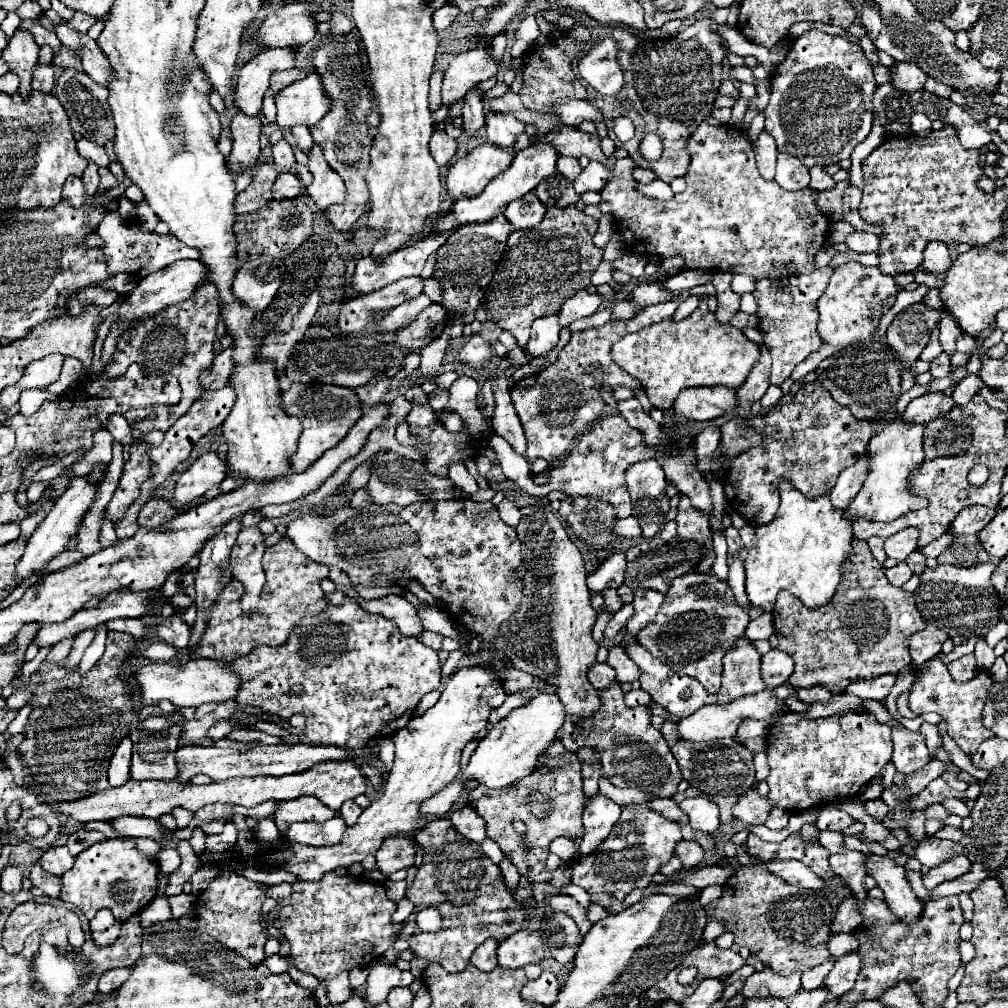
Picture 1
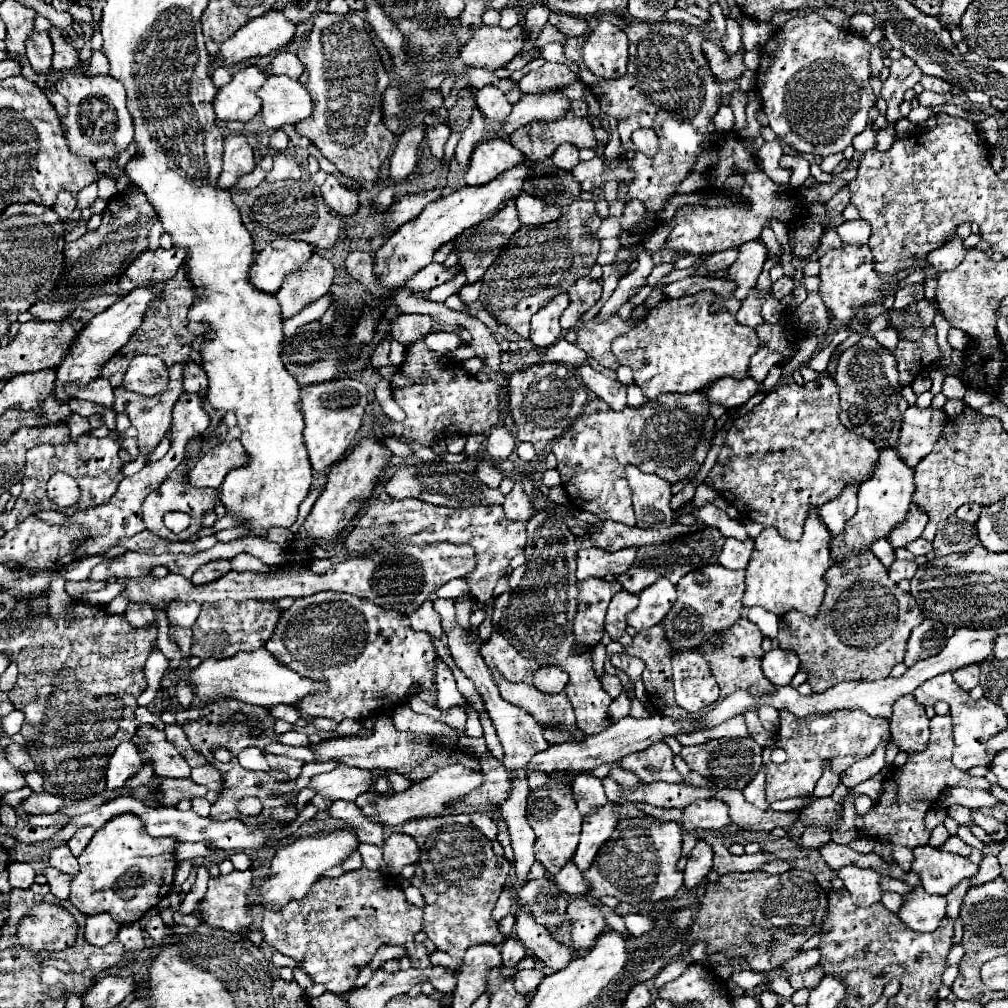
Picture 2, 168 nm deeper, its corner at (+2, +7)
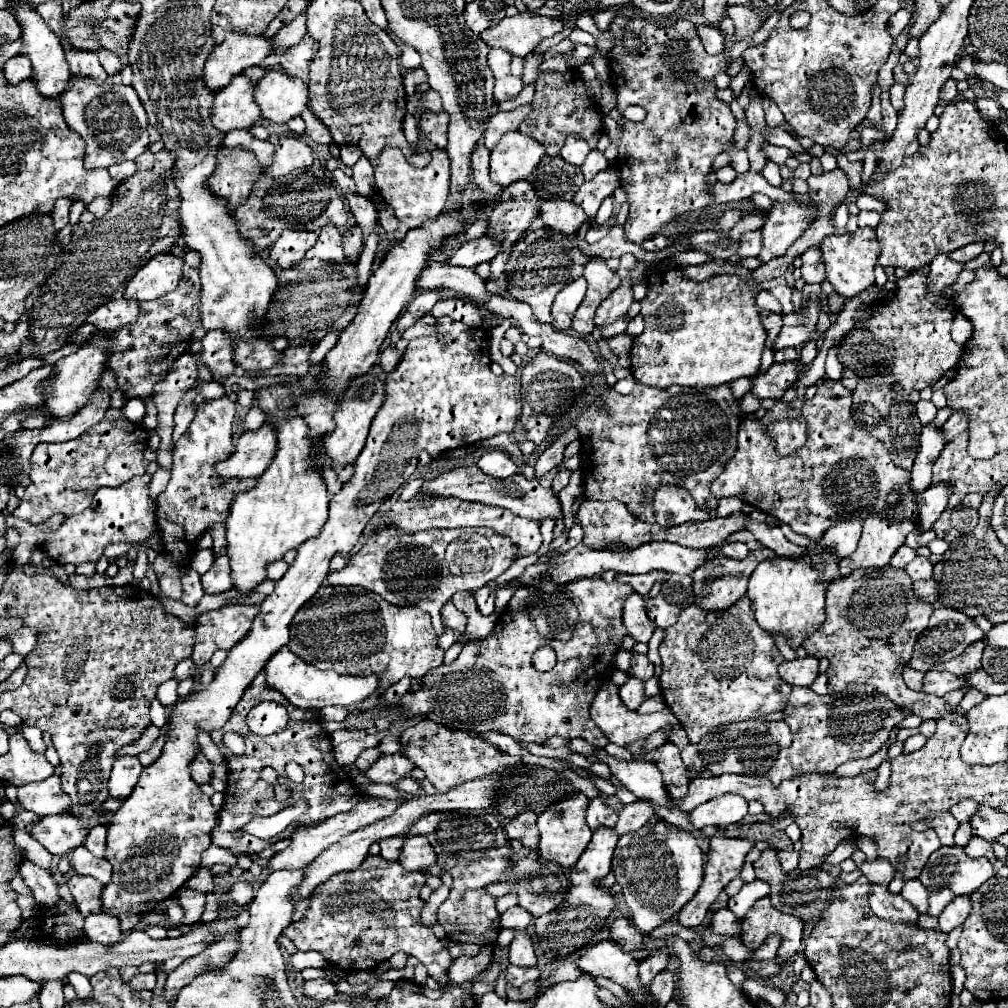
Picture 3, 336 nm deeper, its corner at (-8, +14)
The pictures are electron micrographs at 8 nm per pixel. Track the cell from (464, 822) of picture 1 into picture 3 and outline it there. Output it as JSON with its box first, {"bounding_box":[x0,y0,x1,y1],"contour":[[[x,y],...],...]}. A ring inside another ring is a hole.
{"bounding_box":[505,811,539,850],"contour":[[[523,811],[515,819],[505,823],[505,833],[508,839],[519,840],[525,848],[534,850],[539,843],[537,837],[537,815],[531,811]]]}

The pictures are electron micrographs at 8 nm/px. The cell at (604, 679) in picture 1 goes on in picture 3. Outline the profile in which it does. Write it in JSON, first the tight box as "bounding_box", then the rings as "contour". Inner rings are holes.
{"bounding_box":[619,677,645,709],"contour":[[[629,677],[621,687],[619,687],[619,695],[621,695],[621,701],[629,707],[629,709],[637,709],[643,699],[645,699],[645,693],[643,693],[643,681],[639,681],[637,677]]]}

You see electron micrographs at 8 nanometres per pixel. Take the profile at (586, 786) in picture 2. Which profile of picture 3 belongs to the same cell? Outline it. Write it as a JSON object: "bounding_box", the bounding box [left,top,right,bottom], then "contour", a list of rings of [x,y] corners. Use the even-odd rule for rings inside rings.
{"bounding_box":[587,793,619,829],"contour":[[[599,793],[597,797],[589,799],[589,805],[587,805],[587,825],[591,829],[597,829],[599,825],[615,827],[619,813],[615,811],[615,807],[611,807],[607,803],[607,799],[609,799],[609,795],[605,795],[605,793]]]}

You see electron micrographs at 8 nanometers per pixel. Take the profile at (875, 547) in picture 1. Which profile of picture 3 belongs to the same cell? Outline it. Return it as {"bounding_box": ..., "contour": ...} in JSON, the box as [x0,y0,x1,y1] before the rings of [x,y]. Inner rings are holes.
{"bounding_box":[889,545,917,569],"contour":[[[901,545],[901,547],[897,549],[897,553],[891,557],[889,565],[891,565],[891,567],[897,567],[897,569],[903,569],[909,561],[913,561],[913,557],[915,557],[915,555],[917,555],[917,553],[915,553],[911,547]]]}

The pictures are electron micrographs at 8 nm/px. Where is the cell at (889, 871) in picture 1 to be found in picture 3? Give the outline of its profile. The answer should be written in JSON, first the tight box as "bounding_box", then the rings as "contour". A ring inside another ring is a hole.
{"bounding_box":[937,895,971,933],"contour":[[[967,895],[955,897],[955,899],[941,911],[941,915],[937,917],[939,929],[945,931],[945,933],[949,933],[953,927],[961,925],[961,923],[965,921],[965,917],[969,915],[969,905],[971,905],[971,901],[969,901]]]}

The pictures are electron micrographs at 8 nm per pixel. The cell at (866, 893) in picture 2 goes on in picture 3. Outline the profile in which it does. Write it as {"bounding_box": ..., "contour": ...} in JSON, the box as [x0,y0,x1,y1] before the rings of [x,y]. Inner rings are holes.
{"bounding_box":[869,885,919,923],"contour":[[[871,885],[869,905],[877,917],[885,917],[889,921],[909,921],[917,923],[919,911],[901,897],[901,893],[891,893],[885,885]]]}

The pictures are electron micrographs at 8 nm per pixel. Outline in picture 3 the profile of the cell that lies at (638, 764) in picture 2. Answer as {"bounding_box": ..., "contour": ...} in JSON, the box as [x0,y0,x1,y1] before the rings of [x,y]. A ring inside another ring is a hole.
{"bounding_box":[649,741,689,797],"contour":[[[671,741],[663,743],[661,747],[649,751],[651,761],[657,765],[657,769],[661,769],[667,785],[669,785],[669,793],[671,797],[683,797],[687,793],[687,785],[689,785],[689,777],[687,777],[687,769],[679,757],[679,747],[673,745]]]}

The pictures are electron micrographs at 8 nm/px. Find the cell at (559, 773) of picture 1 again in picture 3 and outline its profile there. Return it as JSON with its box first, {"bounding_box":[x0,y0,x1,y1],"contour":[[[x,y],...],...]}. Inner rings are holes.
{"bounding_box":[537,791,591,869],"contour":[[[577,791],[571,793],[569,797],[563,797],[561,801],[553,803],[549,809],[541,811],[537,815],[537,827],[539,827],[539,853],[543,859],[559,863],[561,867],[569,869],[577,863],[577,859],[581,857],[581,853],[585,851],[589,839],[591,839],[591,829],[585,823],[585,807],[587,807],[589,799],[585,793]]]}

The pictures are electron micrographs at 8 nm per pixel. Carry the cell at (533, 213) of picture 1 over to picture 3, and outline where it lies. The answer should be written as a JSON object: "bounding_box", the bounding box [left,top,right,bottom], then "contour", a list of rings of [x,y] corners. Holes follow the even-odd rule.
{"bounding_box":[539,199,589,233],"contour":[[[563,199],[541,201],[539,217],[545,227],[551,227],[563,233],[575,233],[583,223],[589,223],[589,217],[577,203],[563,201]]]}

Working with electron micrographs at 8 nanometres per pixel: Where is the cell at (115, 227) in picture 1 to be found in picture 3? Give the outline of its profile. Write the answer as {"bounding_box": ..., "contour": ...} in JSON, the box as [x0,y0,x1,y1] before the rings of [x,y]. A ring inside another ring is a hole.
{"bounding_box":[125,253,185,301],"contour":[[[159,253],[141,267],[125,289],[125,297],[137,301],[151,301],[175,289],[181,281],[185,259],[173,253]]]}

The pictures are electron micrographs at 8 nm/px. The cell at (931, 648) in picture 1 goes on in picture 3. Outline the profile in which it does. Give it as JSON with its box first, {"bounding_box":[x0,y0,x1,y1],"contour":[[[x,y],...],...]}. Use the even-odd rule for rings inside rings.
{"bounding_box":[909,607,985,671],"contour":[[[937,607],[931,615],[931,621],[929,621],[929,629],[925,633],[921,633],[917,645],[915,645],[915,651],[913,651],[913,657],[909,661],[909,667],[917,669],[917,671],[927,671],[933,663],[939,663],[941,659],[943,661],[949,661],[949,659],[955,659],[957,655],[961,655],[971,643],[979,641],[985,633],[973,623],[973,619],[969,619],[967,615],[955,611],[955,609],[949,609],[949,607]]]}

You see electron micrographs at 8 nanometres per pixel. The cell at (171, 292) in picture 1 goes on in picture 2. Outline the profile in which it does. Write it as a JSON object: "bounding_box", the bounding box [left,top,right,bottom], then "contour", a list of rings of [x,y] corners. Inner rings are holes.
{"bounding_box":[53,282,163,402],"contour":[[[163,282],[161,284],[151,284],[151,286],[139,286],[133,292],[129,292],[127,296],[121,296],[111,308],[107,308],[105,312],[101,312],[99,316],[95,316],[93,320],[89,320],[83,328],[83,332],[79,334],[79,340],[75,340],[75,344],[71,344],[71,352],[67,352],[67,356],[55,366],[55,390],[53,396],[59,402],[69,402],[71,396],[67,396],[65,392],[65,384],[89,384],[91,380],[99,378],[99,372],[103,368],[103,364],[115,356],[115,352],[119,348],[123,348],[123,344],[127,344],[129,336],[139,328],[139,324],[143,322],[145,310],[149,308],[149,302],[161,294],[163,290]]]}

